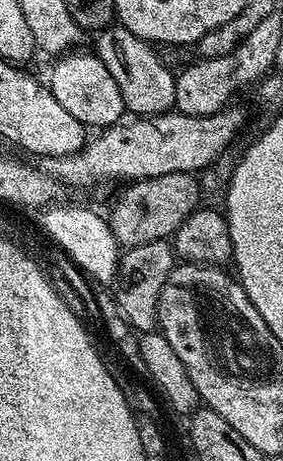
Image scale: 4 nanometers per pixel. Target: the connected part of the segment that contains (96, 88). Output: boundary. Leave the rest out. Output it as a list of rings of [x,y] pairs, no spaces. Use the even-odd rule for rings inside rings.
[[[66,51],[52,62],[53,70],[47,78],[49,90],[68,113],[79,119],[81,125],[93,131],[108,129],[109,126],[118,124],[124,118],[121,116],[126,116],[127,113],[119,83],[115,83],[111,71],[103,67],[103,59],[99,59],[96,52],[79,52]]]

